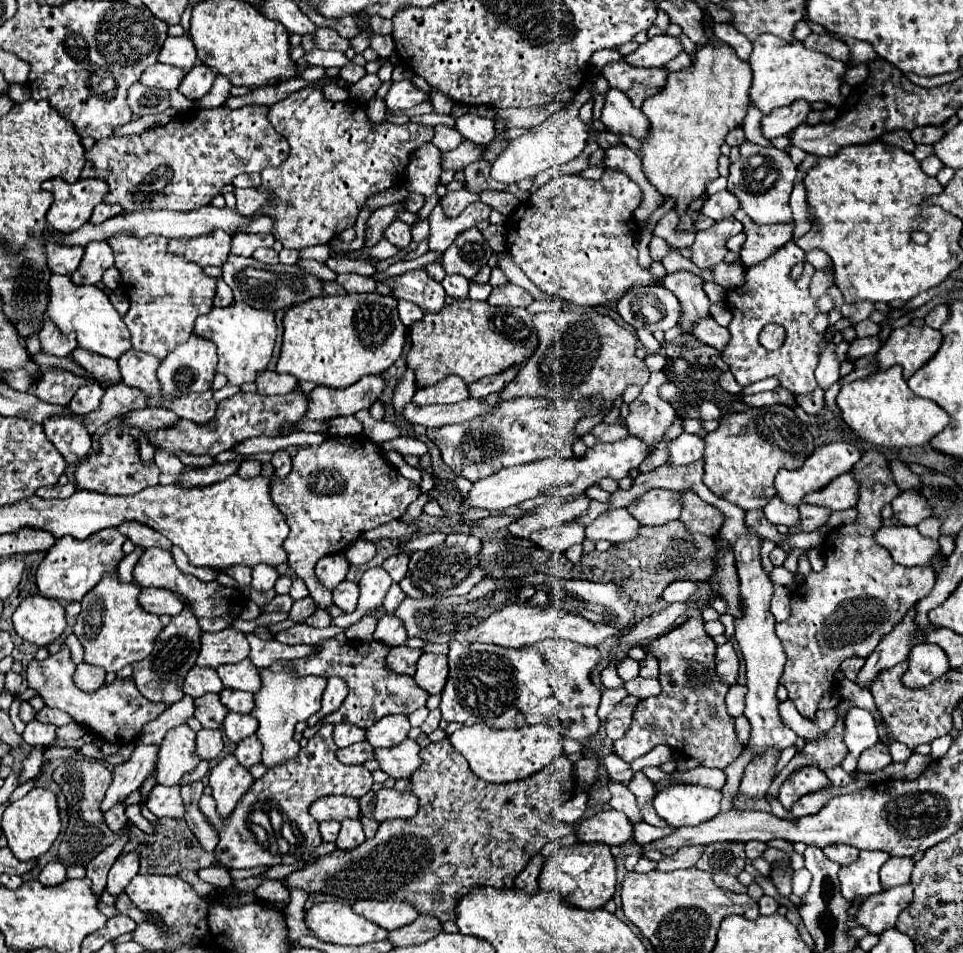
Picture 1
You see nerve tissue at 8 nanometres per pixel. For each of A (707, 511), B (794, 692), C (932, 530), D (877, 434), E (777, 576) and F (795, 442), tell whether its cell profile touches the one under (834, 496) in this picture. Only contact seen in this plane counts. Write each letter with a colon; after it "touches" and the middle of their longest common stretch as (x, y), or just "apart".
A: apart
B: touches (859, 487)
C: apart
D: apart
E: apart
F: apart

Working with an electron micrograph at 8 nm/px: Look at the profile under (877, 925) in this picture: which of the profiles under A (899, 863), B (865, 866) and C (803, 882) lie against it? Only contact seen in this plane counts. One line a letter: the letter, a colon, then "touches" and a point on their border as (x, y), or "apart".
A: touches (896, 886)
B: touches (873, 894)
C: apart

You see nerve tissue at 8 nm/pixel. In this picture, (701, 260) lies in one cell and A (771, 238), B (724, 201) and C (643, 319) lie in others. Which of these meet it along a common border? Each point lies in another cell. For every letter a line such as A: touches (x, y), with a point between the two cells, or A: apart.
A: touches (739, 221)
B: touches (723, 218)
C: apart

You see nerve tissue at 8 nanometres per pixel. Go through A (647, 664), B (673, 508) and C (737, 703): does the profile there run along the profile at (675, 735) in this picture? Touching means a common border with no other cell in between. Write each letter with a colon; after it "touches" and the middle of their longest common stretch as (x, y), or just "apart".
A: touches (658, 661)
B: apart
C: touches (725, 704)

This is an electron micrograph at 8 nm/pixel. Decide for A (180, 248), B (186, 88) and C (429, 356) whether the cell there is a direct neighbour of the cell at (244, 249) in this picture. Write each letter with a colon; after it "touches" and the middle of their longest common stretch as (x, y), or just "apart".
A: touches (230, 245)
B: apart
C: apart

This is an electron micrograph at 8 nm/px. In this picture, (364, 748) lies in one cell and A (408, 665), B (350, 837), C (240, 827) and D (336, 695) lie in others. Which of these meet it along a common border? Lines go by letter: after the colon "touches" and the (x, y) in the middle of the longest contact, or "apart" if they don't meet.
A: apart
B: apart
C: touches (343, 762)
D: apart

